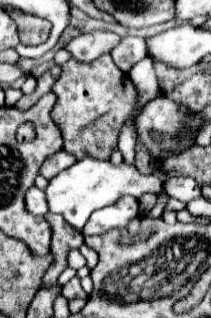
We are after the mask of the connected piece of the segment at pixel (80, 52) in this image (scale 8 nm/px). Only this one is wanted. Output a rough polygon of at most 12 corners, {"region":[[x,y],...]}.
{"region":[[90,31],[66,45],[72,59],[90,63],[112,51],[122,37]]}

